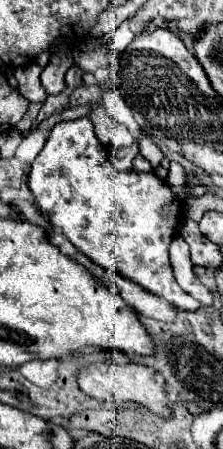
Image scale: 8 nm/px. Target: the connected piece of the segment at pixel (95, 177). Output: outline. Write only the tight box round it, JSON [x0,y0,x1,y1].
[27,117,201,311]

